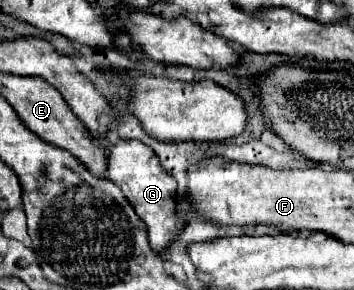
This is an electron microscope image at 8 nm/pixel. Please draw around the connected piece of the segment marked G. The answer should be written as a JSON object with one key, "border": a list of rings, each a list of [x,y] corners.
{"border":[[[98,137],[98,141],[110,151],[110,163],[108,163],[110,181],[124,191],[124,195],[136,209],[138,217],[148,225],[148,239],[152,249],[156,253],[168,249],[168,245],[180,237],[182,229],[188,223],[176,213],[178,183],[160,165],[160,161],[156,159],[156,153],[148,145],[140,141],[118,141],[118,145],[112,145],[106,137]]]}

